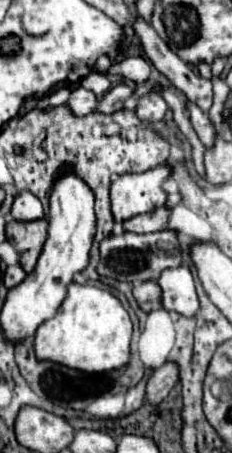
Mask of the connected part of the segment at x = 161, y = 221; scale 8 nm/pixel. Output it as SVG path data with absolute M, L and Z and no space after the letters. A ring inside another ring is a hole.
M160 207L152 213L142 213L132 217L130 221L124 221L124 229L132 233L154 233L154 231L164 231L168 229L172 209L170 207Z

